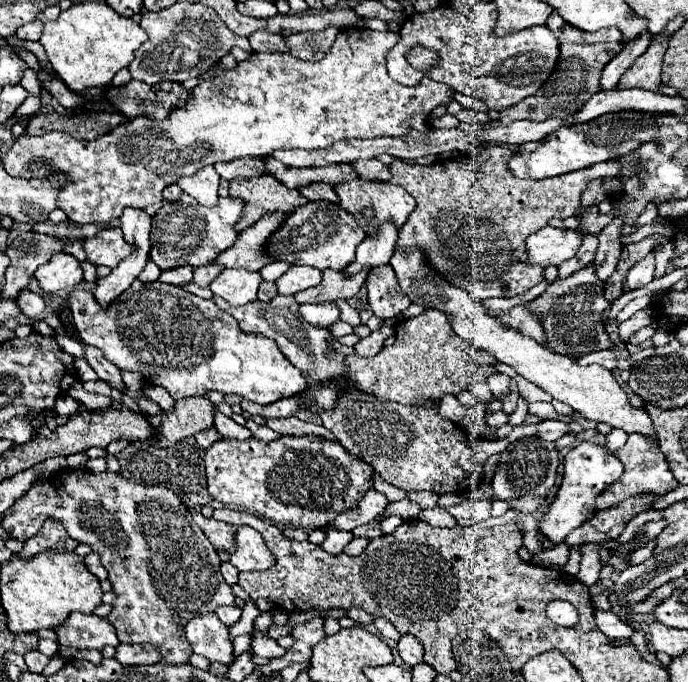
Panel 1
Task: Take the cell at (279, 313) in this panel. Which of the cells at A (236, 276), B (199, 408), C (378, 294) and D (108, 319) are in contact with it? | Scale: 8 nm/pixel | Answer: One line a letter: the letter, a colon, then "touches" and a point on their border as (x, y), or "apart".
A: touches (231, 304)
B: apart
C: apart
D: touches (264, 336)

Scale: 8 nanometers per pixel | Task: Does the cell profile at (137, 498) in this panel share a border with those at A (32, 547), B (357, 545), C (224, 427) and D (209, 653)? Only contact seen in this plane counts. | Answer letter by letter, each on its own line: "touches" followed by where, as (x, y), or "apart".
A: touches (60, 524)
B: apart
C: apart
D: touches (186, 623)

